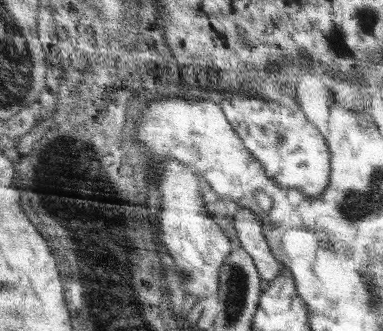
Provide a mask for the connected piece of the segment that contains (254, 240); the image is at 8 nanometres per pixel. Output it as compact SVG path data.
M237 204L233 224L240 246L254 260L259 278L261 278L261 292L263 292L281 274L284 264L275 258L263 234L262 222L254 210L240 207Z

